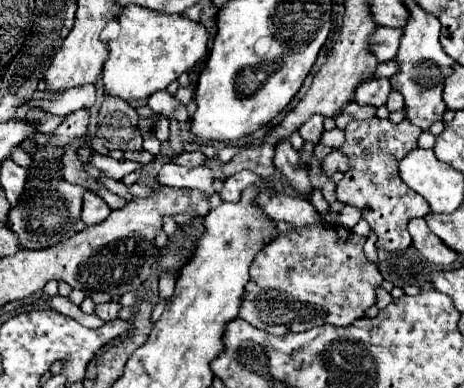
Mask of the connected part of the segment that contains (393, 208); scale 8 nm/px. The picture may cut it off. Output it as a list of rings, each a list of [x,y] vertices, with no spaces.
[[[376,116],[370,120],[352,120],[346,126],[346,142],[340,150],[350,158],[350,170],[336,186],[336,196],[340,202],[362,210],[362,218],[378,236],[378,248],[392,252],[408,248],[412,244],[408,220],[428,214],[428,202],[424,202],[420,194],[408,188],[398,174],[398,162],[418,146],[420,134],[422,128],[408,120],[394,124],[388,118]]]

